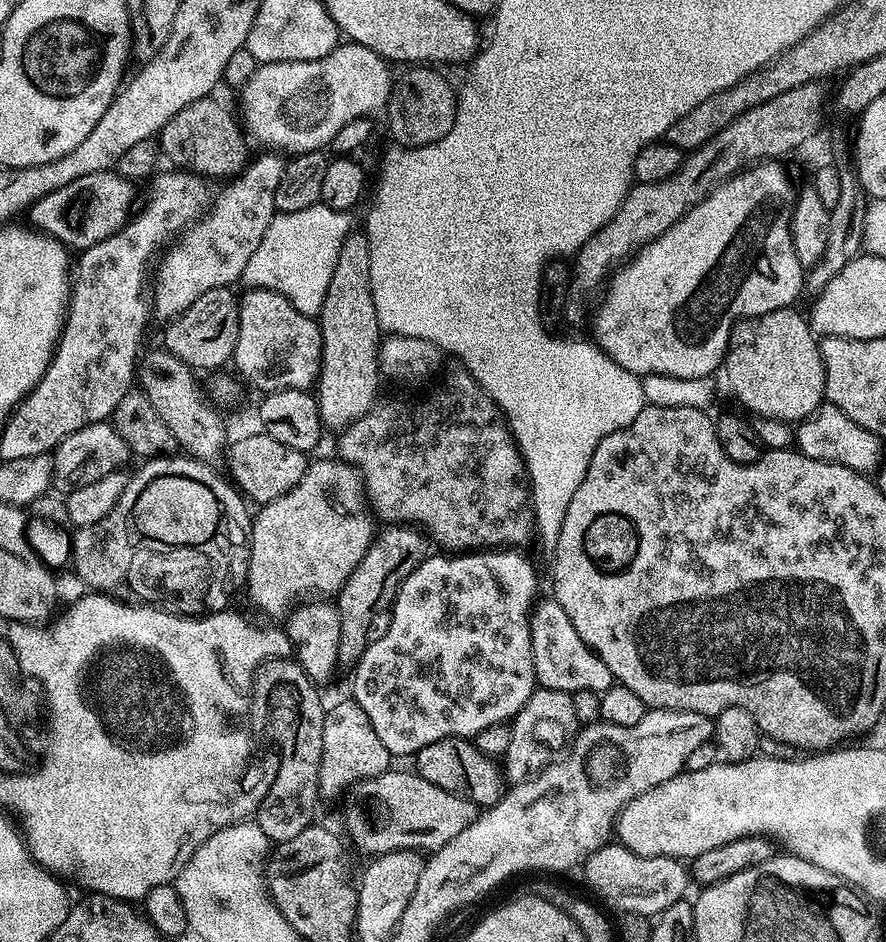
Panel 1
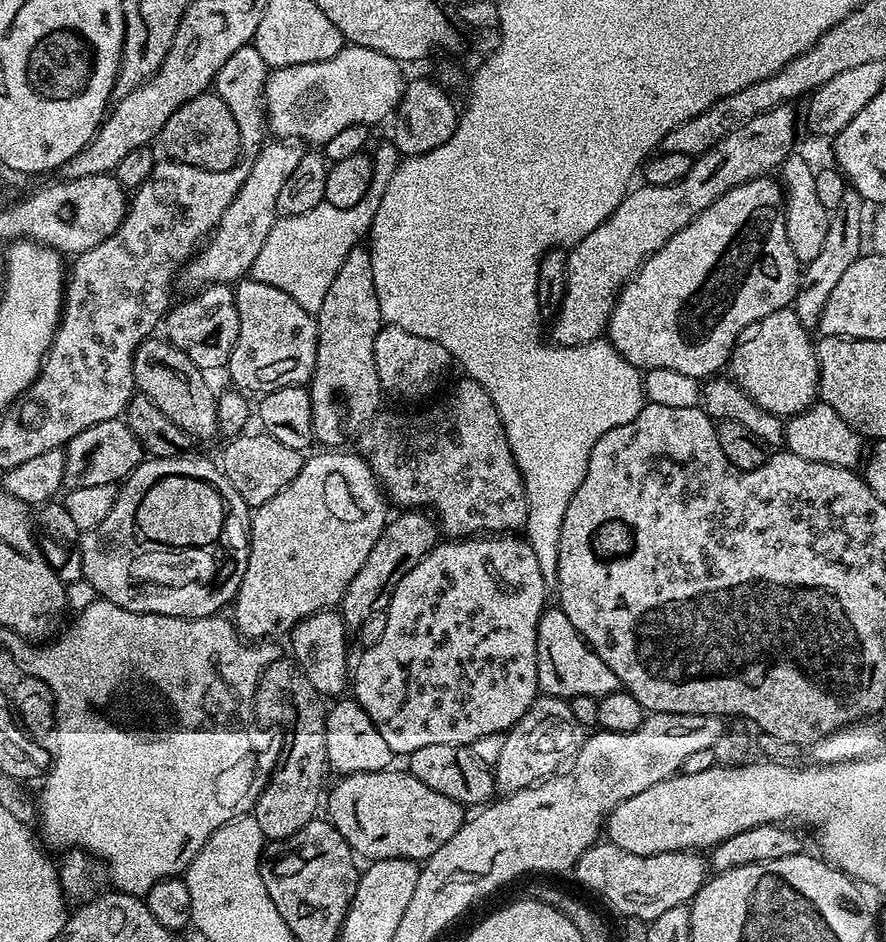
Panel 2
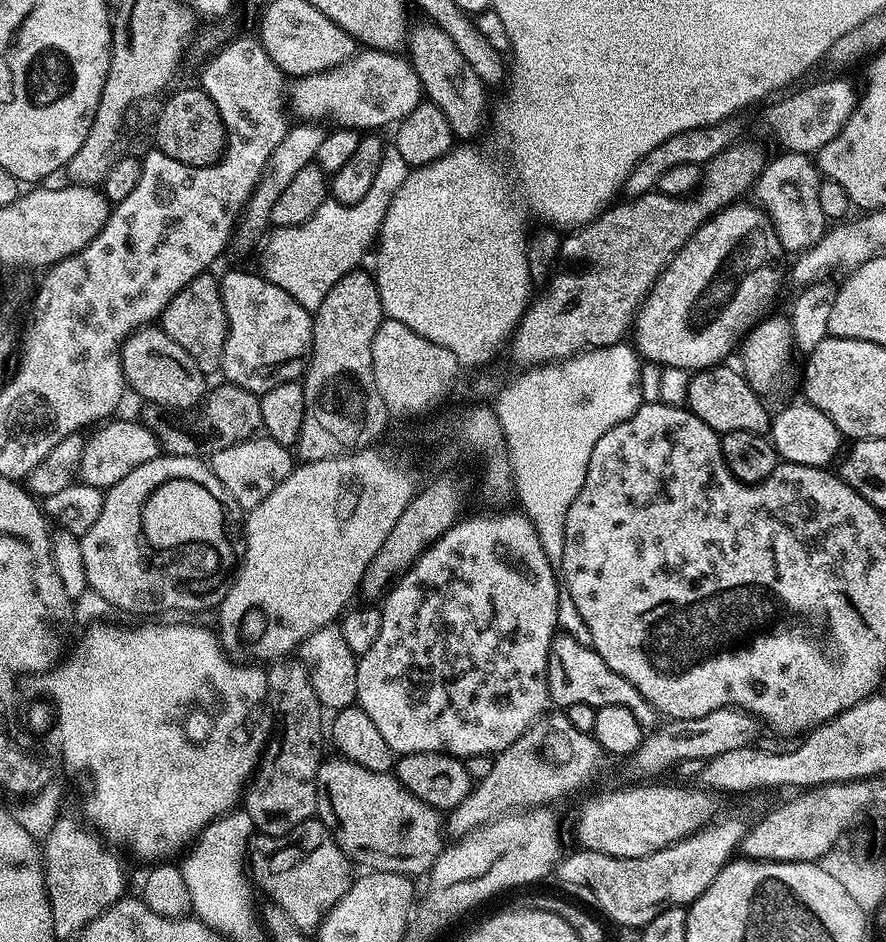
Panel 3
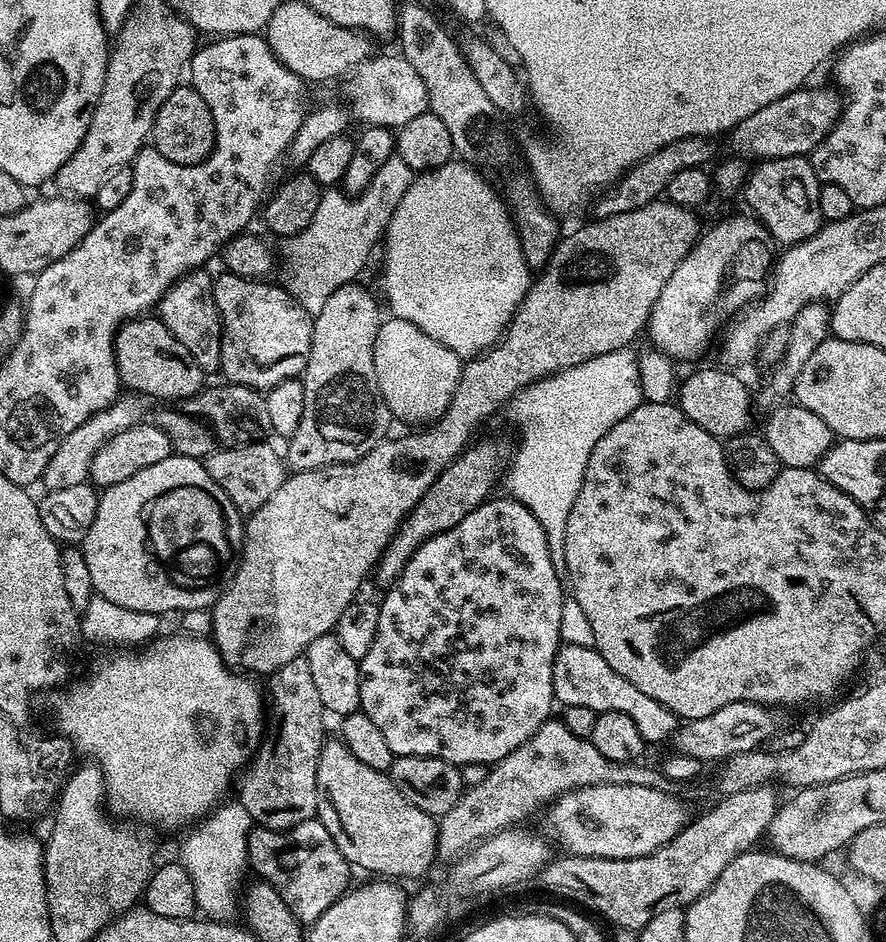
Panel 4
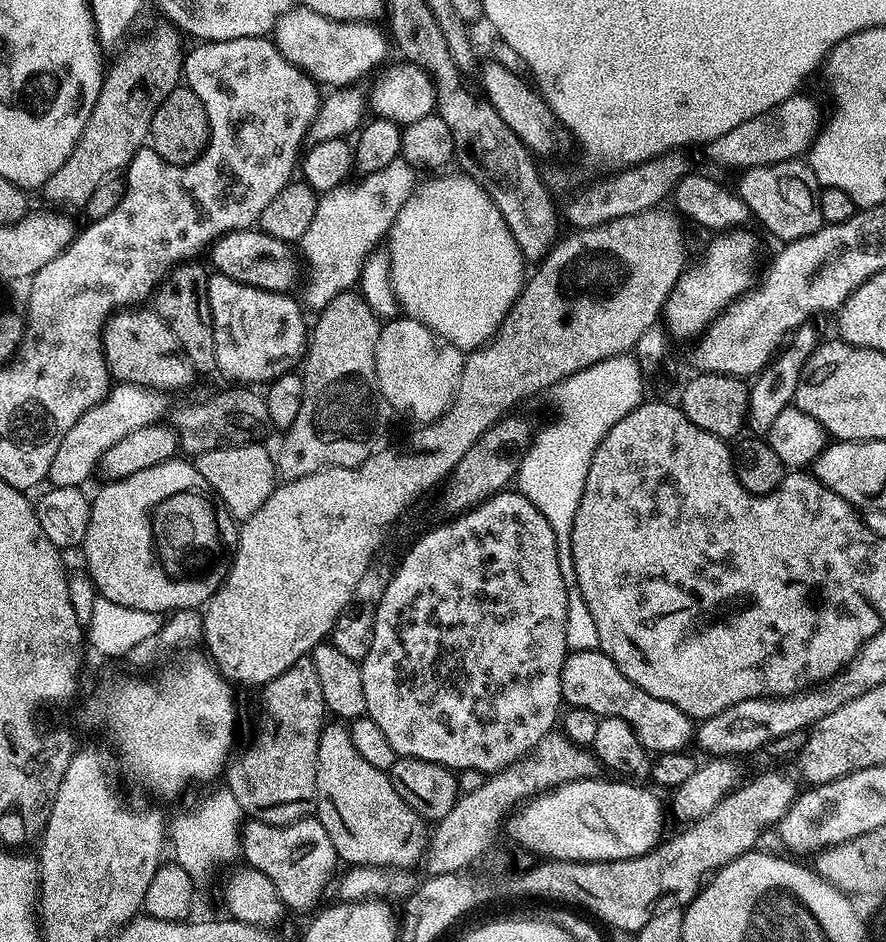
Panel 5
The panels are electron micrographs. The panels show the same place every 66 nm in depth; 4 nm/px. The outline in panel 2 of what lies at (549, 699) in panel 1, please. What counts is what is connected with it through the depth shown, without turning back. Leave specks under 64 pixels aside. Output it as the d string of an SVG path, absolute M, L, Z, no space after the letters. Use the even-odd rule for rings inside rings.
M541 695L529 706L526 714L522 714L519 722L508 729L506 746L494 765L495 783L530 788L533 784L548 779L576 755L581 739L582 729L574 718L571 703L558 696ZM560 763L562 764L559 766Z

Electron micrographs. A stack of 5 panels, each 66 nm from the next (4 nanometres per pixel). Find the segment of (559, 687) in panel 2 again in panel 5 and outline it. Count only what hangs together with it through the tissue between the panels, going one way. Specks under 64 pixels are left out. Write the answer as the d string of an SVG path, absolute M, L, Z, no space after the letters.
M595 650L589 652L569 651L564 659L562 674L563 703L568 708L590 710L601 718L613 716L622 718L638 734L638 742L647 748L649 753L678 752L687 749L688 743L694 740L694 721L692 717L678 710L670 702L662 702L662 698L654 698L654 694L646 694L618 666L614 666L612 659L605 652Z

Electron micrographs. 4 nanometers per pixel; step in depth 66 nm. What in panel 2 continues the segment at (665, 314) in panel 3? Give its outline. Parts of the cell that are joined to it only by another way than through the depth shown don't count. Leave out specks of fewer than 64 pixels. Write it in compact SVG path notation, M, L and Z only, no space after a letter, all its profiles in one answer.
M772 178L747 180L744 184L739 184L738 187L719 196L710 207L698 213L682 230L678 230L678 234L674 234L674 238L670 238L653 256L648 257L640 265L636 275L620 289L616 305L612 307L612 313L608 319L606 337L608 336L607 343L615 348L622 359L641 370L661 368L662 370L674 370L678 374L690 374L697 378L711 377L713 374L719 373L716 371L723 364L725 367L729 363L732 347L736 344L738 334L742 334L742 330L746 330L746 326L750 326L750 322L766 318L766 314L774 314L778 310L789 307L795 301L802 279L802 265L799 260L794 258L794 250L790 246L790 238L786 234L785 193L777 181L776 185L774 181L768 179Z

